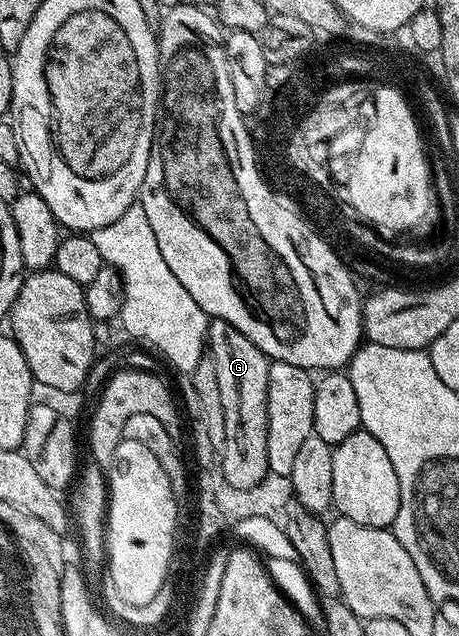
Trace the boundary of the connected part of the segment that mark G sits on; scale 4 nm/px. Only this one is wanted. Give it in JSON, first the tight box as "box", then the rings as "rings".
{"box":[206,320,270,489],"rings":[[[211,320],[206,327],[208,355],[212,363],[216,363],[216,376],[220,386],[220,400],[224,407],[224,447],[220,451],[220,469],[222,477],[230,489],[252,489],[265,480],[270,473],[268,467],[268,451],[266,450],[266,428],[268,427],[268,371],[270,358],[264,356],[260,347],[248,339],[248,335],[240,335],[232,323]]]}

